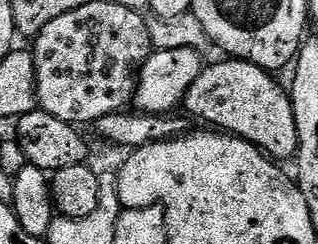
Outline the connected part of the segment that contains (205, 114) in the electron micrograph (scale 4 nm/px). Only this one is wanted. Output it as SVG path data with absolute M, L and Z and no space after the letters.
M222 59L215 65L207 64L203 68L202 74L188 87L184 109L191 118L199 117L202 121L207 121L207 126L218 131L225 131L227 134L243 137L245 141L250 141L256 148L261 149L267 157L275 162L289 162L293 158L294 152L298 150L298 140L296 139L296 115L292 115L292 103L290 94L285 88L282 89L273 81L271 74L247 61L237 59Z

